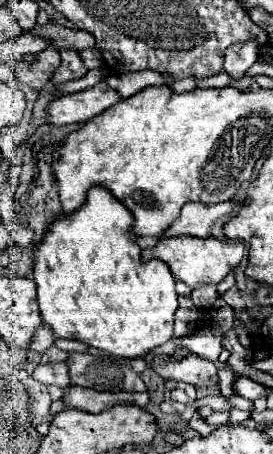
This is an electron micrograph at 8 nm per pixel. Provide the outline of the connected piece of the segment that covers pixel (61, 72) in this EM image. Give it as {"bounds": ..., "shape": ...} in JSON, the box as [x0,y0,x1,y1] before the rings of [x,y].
{"bounds":[52,50,88,84],"shape":[[[60,50],[60,56],[62,56],[62,64],[58,66],[56,74],[52,76],[52,82],[54,84],[78,80],[78,78],[82,78],[88,72],[86,66],[82,64],[80,56],[74,50]]]}

